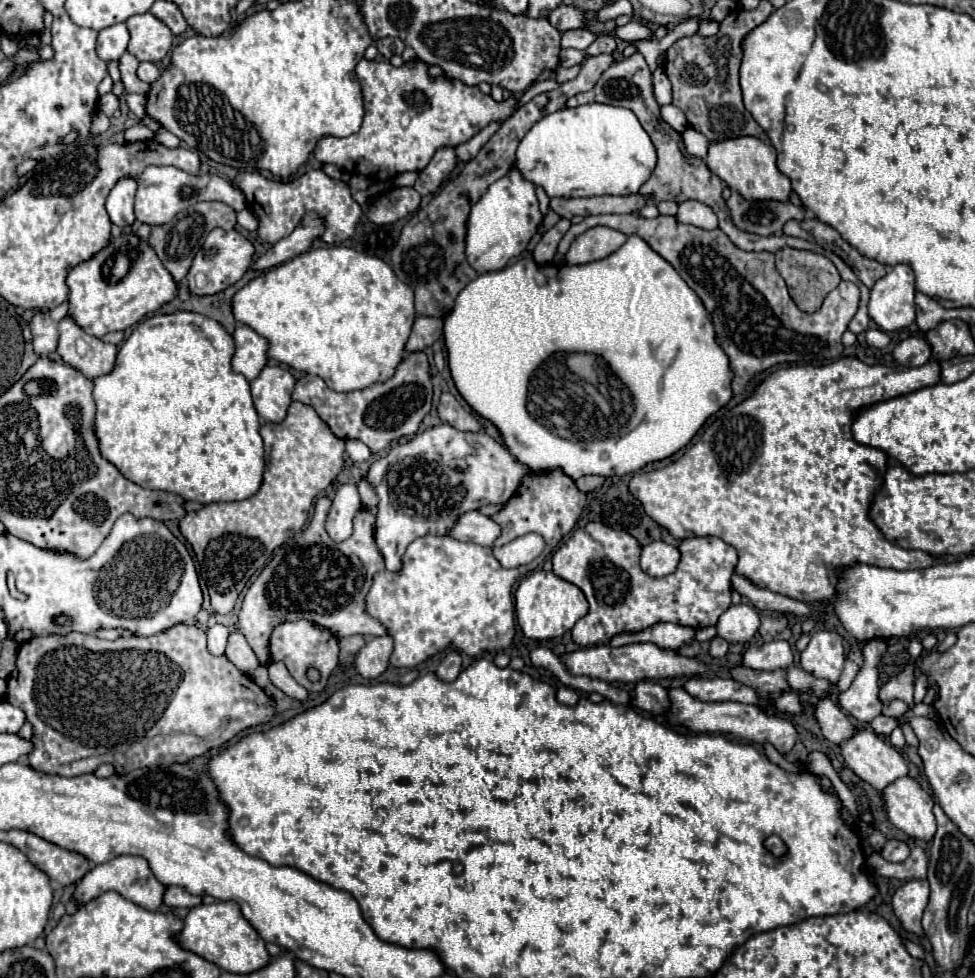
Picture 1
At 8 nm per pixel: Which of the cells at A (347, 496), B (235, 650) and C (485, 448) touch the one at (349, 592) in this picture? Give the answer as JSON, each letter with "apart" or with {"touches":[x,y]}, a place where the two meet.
{"A":{"touches":[327,531]},"B":{"touches":[249,645]},"C":{"touches":[379,552]}}

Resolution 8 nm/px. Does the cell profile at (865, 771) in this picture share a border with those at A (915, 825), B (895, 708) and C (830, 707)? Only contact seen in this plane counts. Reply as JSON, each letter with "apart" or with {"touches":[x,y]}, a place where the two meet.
{"A":{"touches":[894,780]},"B":"apart","C":{"touches":[849,736]}}

